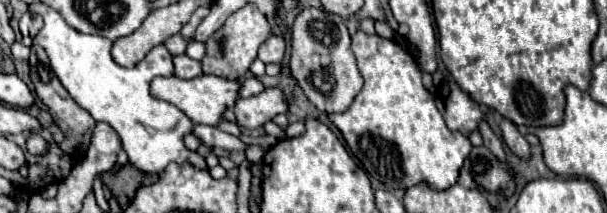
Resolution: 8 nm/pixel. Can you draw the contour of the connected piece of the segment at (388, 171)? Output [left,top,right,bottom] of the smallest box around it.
[329,31,473,193]

